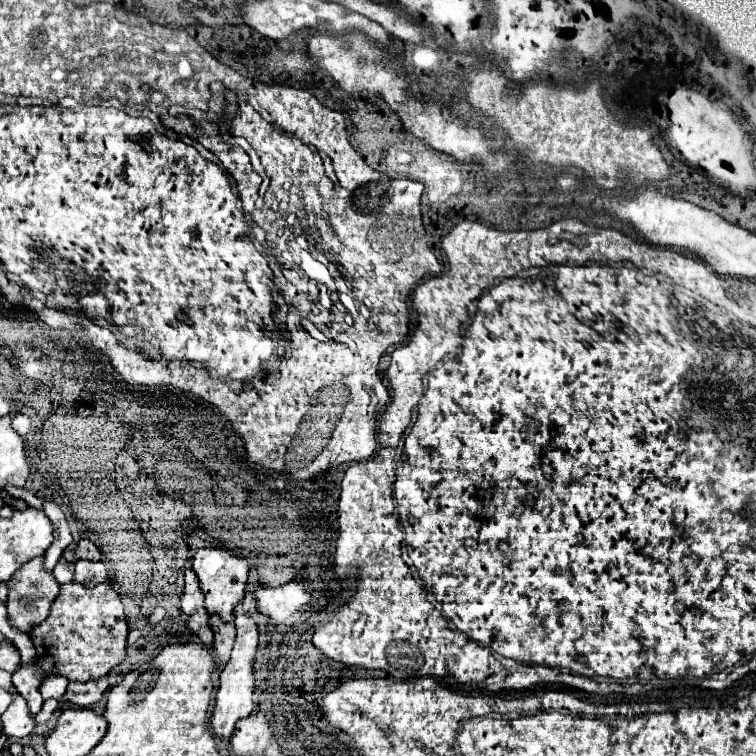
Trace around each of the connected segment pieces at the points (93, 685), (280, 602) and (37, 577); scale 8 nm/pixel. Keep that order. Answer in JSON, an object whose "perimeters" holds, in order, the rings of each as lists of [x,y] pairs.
{"perimeters":[[[[107,677],[105,679],[99,679],[97,681],[87,681],[87,683],[77,683],[77,681],[71,681],[63,699],[65,701],[71,701],[71,703],[77,703],[81,707],[87,707],[87,705],[93,705],[101,699],[101,695],[109,689],[109,681]]],[[[285,583],[281,587],[261,587],[255,593],[255,607],[261,615],[269,617],[273,623],[287,619],[291,613],[299,611],[311,601],[307,589],[299,583]]],[[[41,557],[25,563],[7,583],[7,587],[9,587],[9,599],[7,599],[9,623],[13,627],[21,629],[21,633],[25,633],[25,635],[29,635],[31,629],[47,617],[53,599],[59,595],[59,585],[55,583],[53,575],[41,567],[41,563],[43,563]]]]}

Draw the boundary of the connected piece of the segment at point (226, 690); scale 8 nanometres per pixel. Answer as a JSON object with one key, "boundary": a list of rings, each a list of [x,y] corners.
{"boundary":[[[241,603],[235,607],[235,627],[237,627],[235,645],[233,645],[229,663],[221,671],[221,685],[219,685],[219,691],[217,691],[217,697],[215,697],[215,707],[213,707],[211,721],[209,721],[211,727],[213,727],[213,731],[215,731],[215,735],[223,743],[231,741],[235,723],[239,719],[249,717],[253,713],[253,709],[255,709],[255,701],[253,701],[253,667],[251,667],[251,663],[253,663],[253,657],[255,657],[257,633],[259,631],[257,631],[255,621],[249,619],[249,617],[245,617],[245,609],[243,609]]]}

